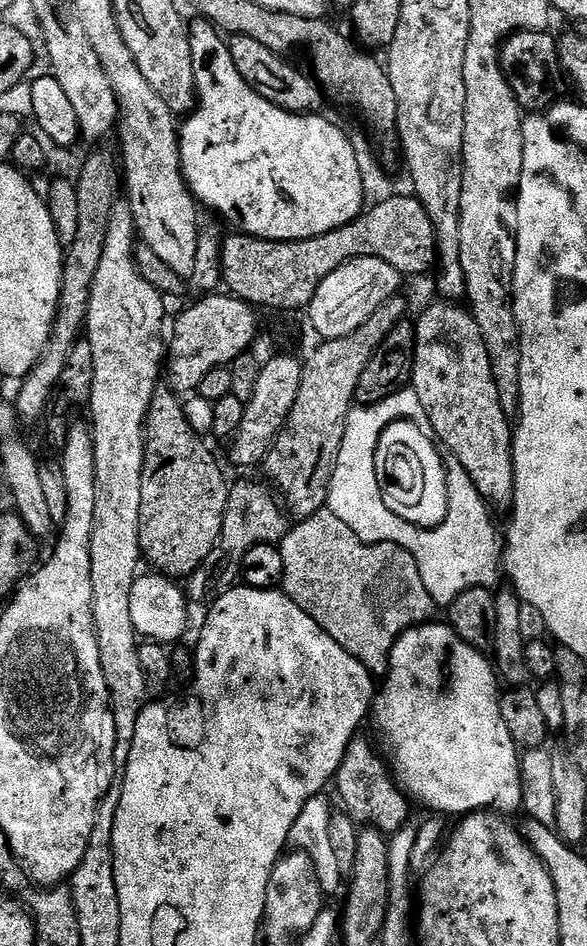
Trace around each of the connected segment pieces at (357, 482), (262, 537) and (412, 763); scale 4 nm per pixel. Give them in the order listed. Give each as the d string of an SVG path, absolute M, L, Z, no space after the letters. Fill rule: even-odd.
M401 390L379 400L377 404L353 407L348 413L348 425L344 441L336 459L336 469L328 491L327 511L338 514L358 538L367 544L397 544L408 549L418 562L418 570L424 573L424 581L433 597L451 598L462 594L466 588L492 588L500 576L500 536L492 521L490 505L483 500L466 470L458 461L449 459L445 463L444 484L450 486L450 508L442 514L439 524L416 524L405 519L403 513L390 510L382 504L378 486L381 477L374 470L376 440L382 430L392 424L390 414L404 412L410 422L427 425L428 415L418 402L418 394Z
M240 480L237 484L235 481L231 485L228 493L228 508L224 512L222 522L222 534L218 538L216 548L210 550L210 554L204 559L203 570L195 573L194 576L198 591L204 592L207 588L212 594L228 591L237 583L240 563L250 549L259 544L279 545L284 535L288 533L289 517L277 493L267 483L264 484L259 484L256 480Z
M444 622L436 623L418 624L403 632L388 656L388 675L374 697L370 713L384 739L383 751L387 763L397 785L415 803L417 800L433 808L436 811L433 813L449 812L455 818L485 810L495 810L500 814L519 813L524 802L520 777L521 753L502 720L502 688L496 685L497 669L485 653L462 642L451 626Z

